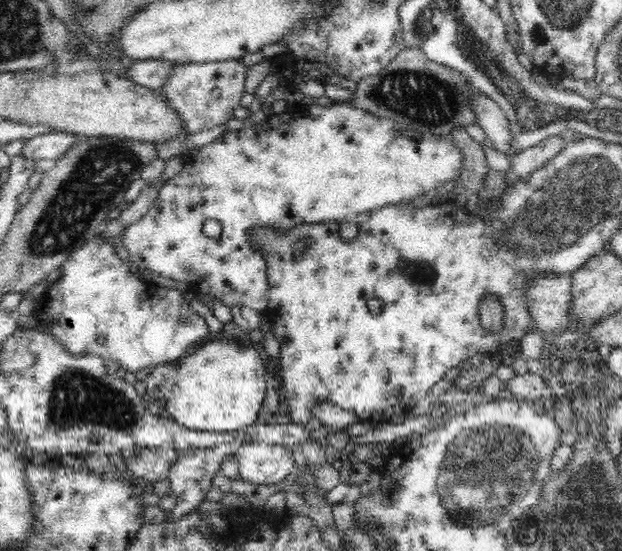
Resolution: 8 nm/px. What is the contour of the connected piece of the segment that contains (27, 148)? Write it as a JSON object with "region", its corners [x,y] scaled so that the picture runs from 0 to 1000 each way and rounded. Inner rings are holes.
{"region":[[[103,238],[63,243],[40,258],[34,281],[43,289],[53,289],[56,298],[63,290],[90,292],[129,252],[132,252],[129,247]]]}

